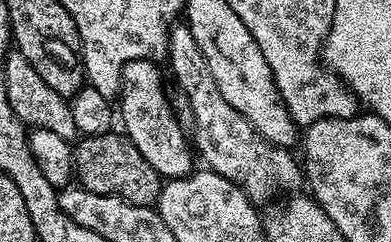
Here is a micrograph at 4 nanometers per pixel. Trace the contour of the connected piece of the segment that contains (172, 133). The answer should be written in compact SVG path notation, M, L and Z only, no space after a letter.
M134 59L133 61L129 61L123 67L123 86L117 96L117 111L121 116L121 123L123 119L123 127L122 130L125 132L126 138L130 139L133 145L137 145L138 151L141 153L141 157L145 157L145 161L149 161L149 165L153 165L153 169L157 169L157 173L164 179L180 179L182 175L189 175L193 170L193 164L191 164L191 157L193 159L193 147L189 142L189 135L186 131L183 132L183 127L179 124L179 119L175 116L175 111L171 108L171 99L167 96L167 91L163 88L163 75L158 71L156 64L152 62L150 59Z

